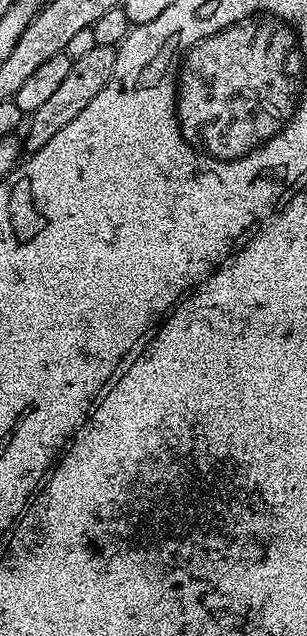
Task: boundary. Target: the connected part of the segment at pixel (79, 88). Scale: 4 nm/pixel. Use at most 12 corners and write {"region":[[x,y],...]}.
{"region":[[117,50],[73,58],[63,83],[28,118],[26,154],[39,152],[111,83]]}

